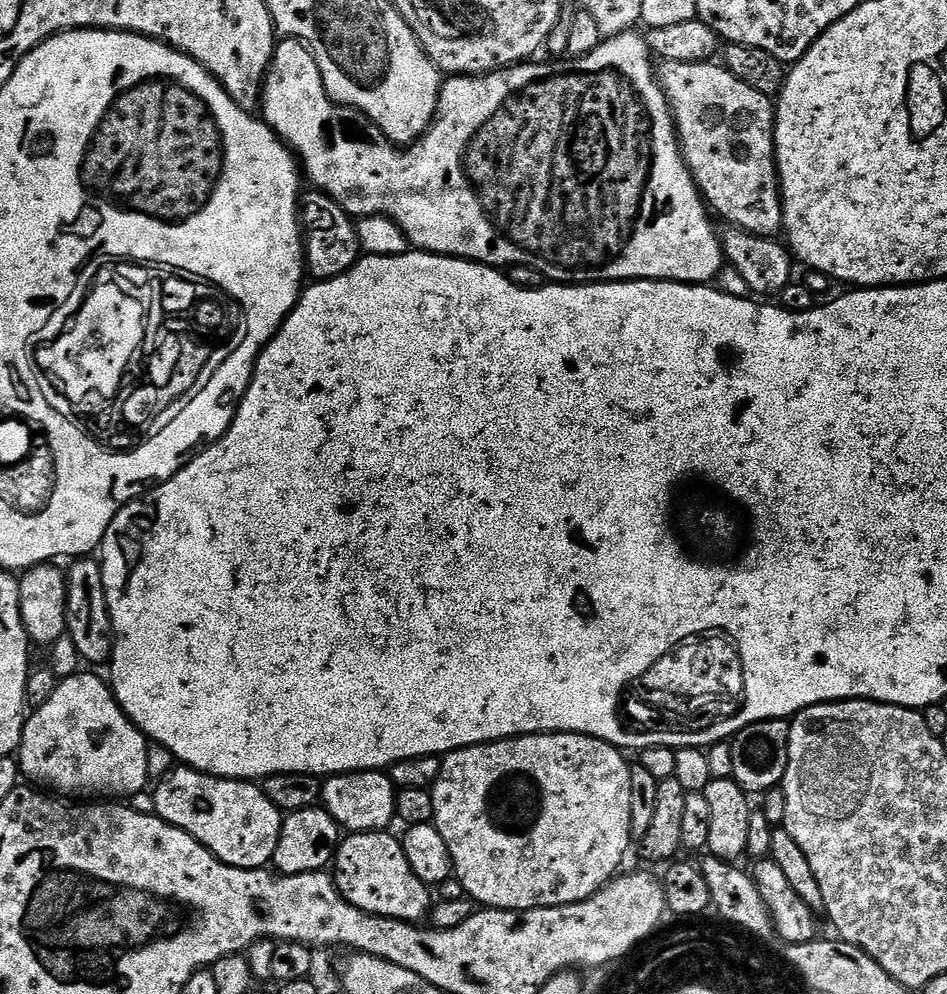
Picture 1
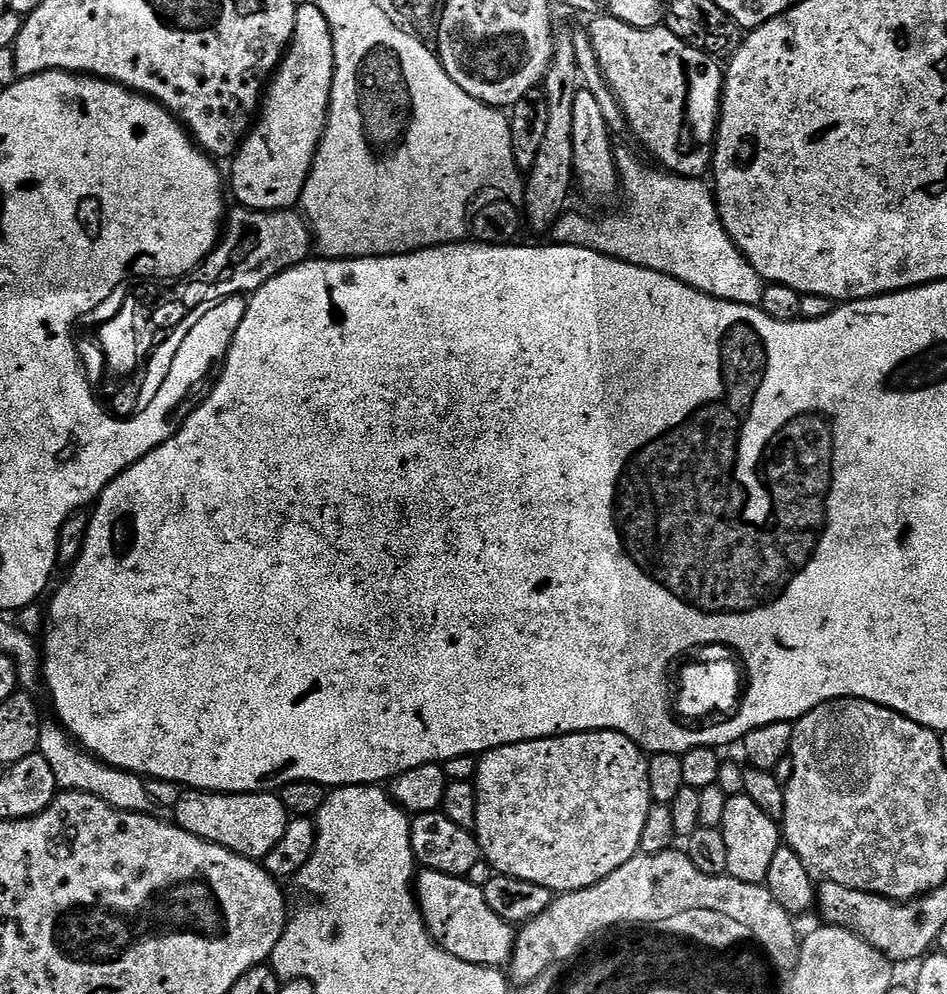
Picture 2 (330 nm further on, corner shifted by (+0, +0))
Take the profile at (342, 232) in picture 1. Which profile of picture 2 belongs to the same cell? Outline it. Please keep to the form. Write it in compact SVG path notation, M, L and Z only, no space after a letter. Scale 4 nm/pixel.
M236 206L233 209L233 212L231 209L227 213L226 223L223 225L216 248L198 269L201 282L212 287L213 297L222 298L257 292L263 284L270 282L270 278L303 264L313 255L312 229L299 211L257 212L243 206Z

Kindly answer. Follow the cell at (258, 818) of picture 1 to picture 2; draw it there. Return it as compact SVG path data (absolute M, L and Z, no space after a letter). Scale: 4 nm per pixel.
M184 790L174 807L174 823L177 828L186 830L198 838L236 852L247 860L263 861L278 838L286 834L290 814L272 792L201 792Z

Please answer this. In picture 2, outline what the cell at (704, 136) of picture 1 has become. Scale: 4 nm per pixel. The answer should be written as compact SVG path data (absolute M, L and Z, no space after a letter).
M607 14L600 15L595 17L597 20L593 22L592 29L590 29L592 44L596 51L597 58L600 60L601 70L604 72L604 76L608 80L613 94L623 105L624 119L627 127L632 127L633 134L661 160L659 163L663 165L667 171L678 176L691 176L693 178L703 177L705 175L703 172L707 173L709 169L711 169L714 145L716 143L716 130L720 127L720 101L724 91L725 78L721 61L715 56L708 55L708 53L701 50L701 48L696 47L695 43L689 42L687 39L684 41L682 37L675 36L672 32L667 32L667 27L635 28L634 26L626 26L626 22L618 22L618 18L614 18L613 16Z

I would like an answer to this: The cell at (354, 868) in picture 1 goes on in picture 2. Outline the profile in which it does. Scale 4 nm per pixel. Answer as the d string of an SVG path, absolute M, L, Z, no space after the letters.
M424 870L417 875L414 881L414 891L424 925L428 927L434 943L442 950L446 950L446 954L454 954L454 958L462 958L462 962L481 964L484 968L500 968L511 961L512 951L516 945L517 929L502 918L498 918L494 910L490 910L483 888L474 886L463 876L451 876Z

